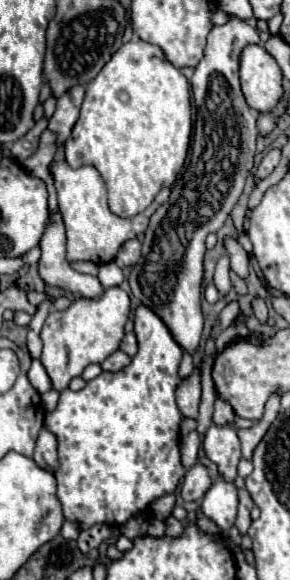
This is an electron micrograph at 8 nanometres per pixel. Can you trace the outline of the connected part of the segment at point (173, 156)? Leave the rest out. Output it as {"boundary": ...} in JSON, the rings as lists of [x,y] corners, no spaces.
{"boundary":[[[144,40],[122,44],[100,74],[86,86],[80,118],[66,142],[66,162],[72,168],[94,166],[108,186],[108,206],[116,216],[130,218],[146,210],[160,188],[172,186],[184,167],[192,134],[188,80],[174,68],[162,50]]]}

